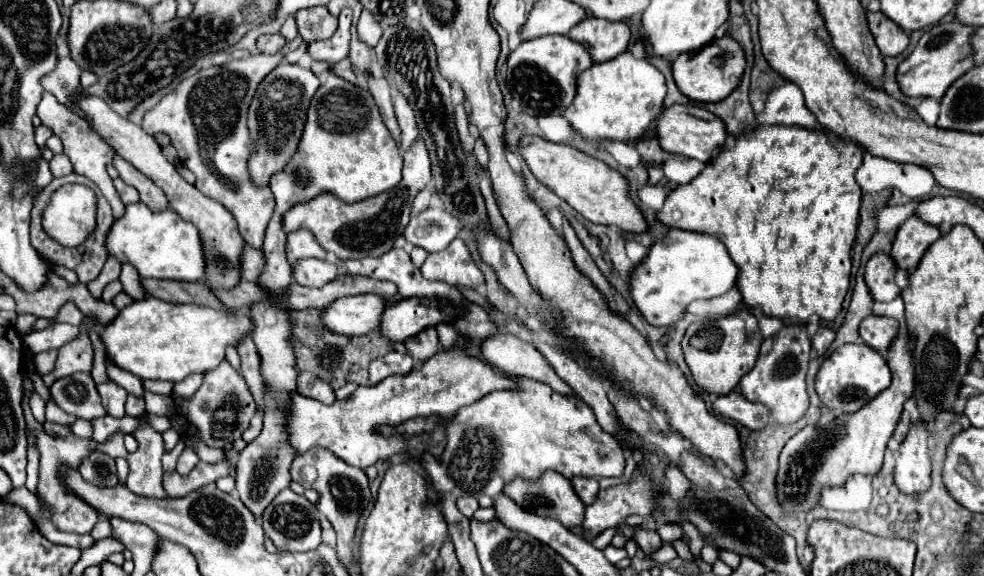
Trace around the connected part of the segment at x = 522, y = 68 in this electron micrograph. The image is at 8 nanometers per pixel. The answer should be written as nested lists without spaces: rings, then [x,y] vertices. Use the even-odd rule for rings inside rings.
[[[546,35],[526,43],[520,43],[508,57],[508,87],[520,97],[520,103],[530,111],[530,115],[560,115],[576,95],[576,77],[580,71],[588,69],[592,59],[588,51],[564,37]],[[542,65],[546,73],[542,73]]]

